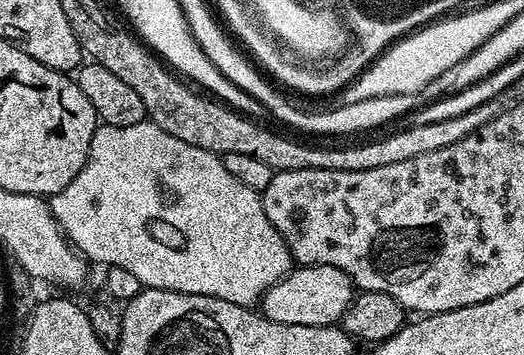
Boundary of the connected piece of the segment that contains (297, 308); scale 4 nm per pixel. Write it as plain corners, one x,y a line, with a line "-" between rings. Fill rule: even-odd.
329,264
296,265
282,280
265,291
261,299
261,313
270,322
329,326
342,319
356,293
351,278
341,272
341,268
333,268

